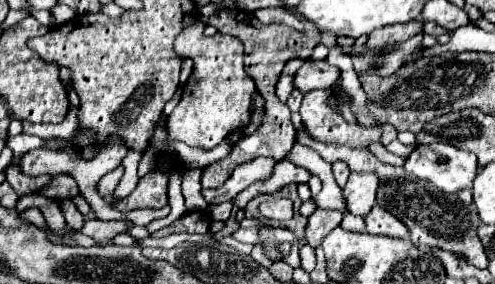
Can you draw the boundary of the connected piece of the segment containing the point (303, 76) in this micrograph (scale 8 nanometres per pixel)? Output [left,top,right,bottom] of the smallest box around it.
[294,60,340,92]

